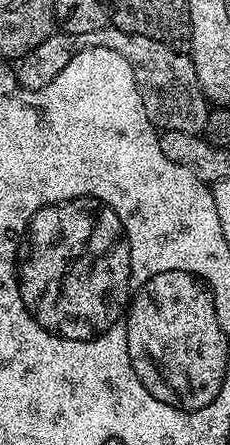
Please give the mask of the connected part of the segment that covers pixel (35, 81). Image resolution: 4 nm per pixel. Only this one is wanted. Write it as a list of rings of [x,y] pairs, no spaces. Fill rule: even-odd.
[[[114,27],[85,35],[57,31],[52,37],[45,39],[41,47],[33,47],[33,51],[29,51],[29,55],[25,55],[18,62],[19,84],[24,89],[40,89],[53,83],[53,79],[57,79],[57,75],[65,71],[69,59],[73,59],[73,55],[89,47],[109,47],[130,63],[139,84],[139,94],[145,98],[147,117],[156,130],[197,134],[206,130],[209,102],[203,88],[199,86],[197,71],[190,56],[186,52],[178,53],[178,48],[169,46],[164,41],[154,41]]]

